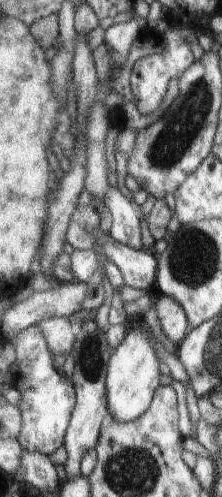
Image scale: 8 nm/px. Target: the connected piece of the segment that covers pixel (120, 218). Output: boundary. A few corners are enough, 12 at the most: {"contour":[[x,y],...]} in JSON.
{"contour":[[118,186],[106,202],[113,238],[145,249],[142,208]]}

